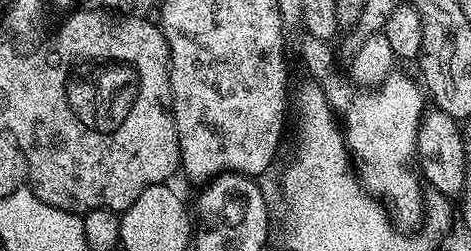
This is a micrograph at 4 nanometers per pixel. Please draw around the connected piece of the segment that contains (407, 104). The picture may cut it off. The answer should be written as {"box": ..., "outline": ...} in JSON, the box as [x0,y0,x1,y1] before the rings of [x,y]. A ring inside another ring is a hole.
{"box":[301,35,424,229],"outline":[[[303,35],[301,39],[302,60],[310,71],[307,72],[309,79],[320,85],[330,107],[340,114],[344,125],[346,151],[352,157],[361,186],[383,205],[389,206],[388,215],[399,229],[417,229],[424,220],[424,184],[414,165],[418,155],[418,127],[424,111],[423,89],[416,80],[414,85],[412,77],[394,70],[377,86],[356,90],[345,75],[342,77],[338,73],[338,68],[334,65],[334,52],[329,43],[307,35]]]}

